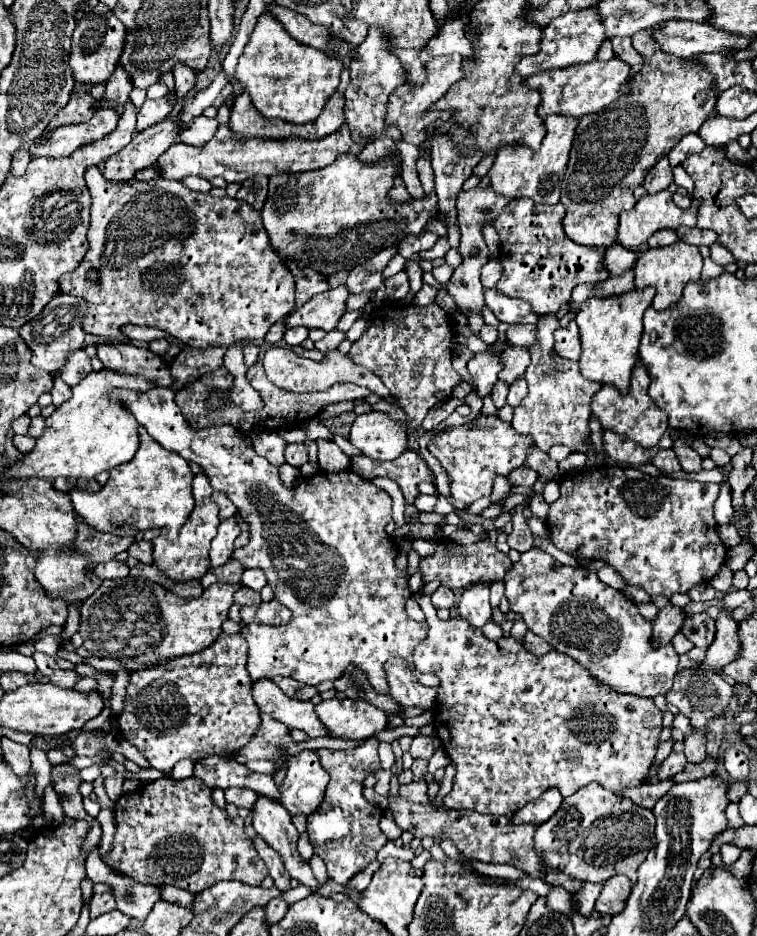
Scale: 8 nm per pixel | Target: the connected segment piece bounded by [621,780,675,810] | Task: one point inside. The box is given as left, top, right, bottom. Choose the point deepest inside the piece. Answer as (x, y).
(646, 795)

